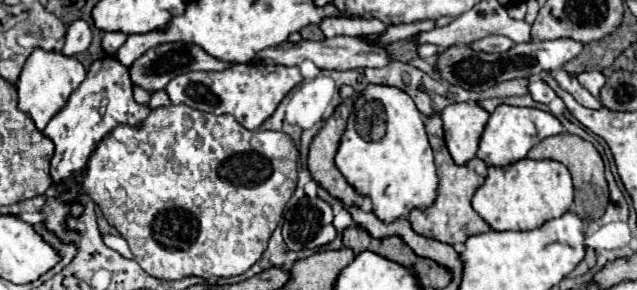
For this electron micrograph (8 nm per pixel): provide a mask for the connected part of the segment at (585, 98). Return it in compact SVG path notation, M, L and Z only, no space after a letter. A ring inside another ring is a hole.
M557 68L557 70L551 72L551 74L553 74L553 78L557 80L557 84L559 84L563 90L567 90L569 94L573 94L573 98L577 98L577 102L581 102L583 106L589 106L589 108L601 108L601 102L599 102L593 94L589 94L589 90L585 90L585 88L577 82L577 78L575 78L573 74L565 72L563 68Z

